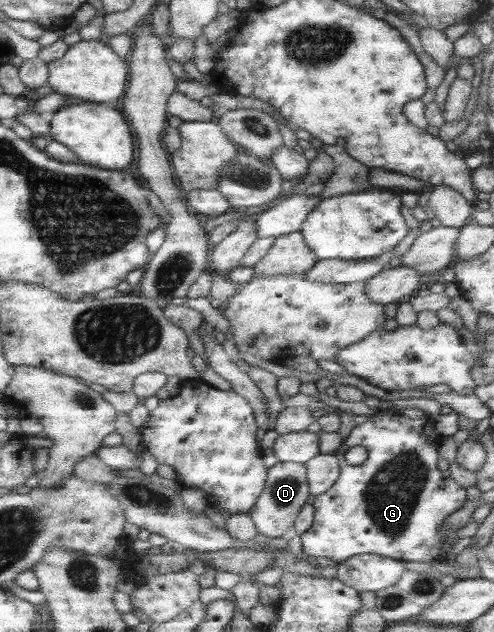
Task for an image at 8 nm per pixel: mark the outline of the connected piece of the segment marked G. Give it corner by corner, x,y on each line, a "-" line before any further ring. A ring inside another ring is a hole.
380,411
375,415
370,416
366,422
356,425
348,436
341,442
341,445
336,449
335,456
339,463
339,475
336,482
325,491
324,494
315,496
312,506
315,513
313,516
312,526
301,536
301,547
303,554
307,556
324,556
324,558
330,558
338,563
344,562
347,558
356,556
358,554
373,554
386,558
393,558
397,561
422,561
431,562
444,560
446,557
451,556
450,550
452,544
454,544
458,537
457,531
450,533
447,537
442,537
438,534
438,530
441,527
444,519
450,516
453,512
456,512
458,508
462,508
464,502
467,500
466,488
461,487
458,483
454,482
451,478
443,478
440,469
438,469
438,442
440,435
435,431
433,425
435,420
430,416
423,418
410,419
407,416
401,414
401,412
389,413
388,411
-
352,446
364,446
368,450
368,458
360,466
350,466
345,460
346,451

